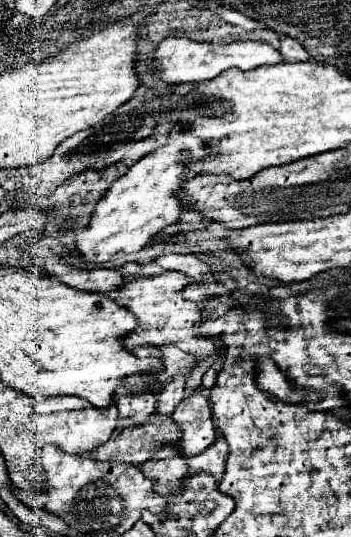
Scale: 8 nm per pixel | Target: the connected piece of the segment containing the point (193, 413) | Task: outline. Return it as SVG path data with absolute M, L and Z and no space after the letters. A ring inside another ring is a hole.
M190 394L186 396L174 410L172 414L176 426L182 432L180 442L174 444L178 454L190 458L196 456L198 452L206 450L214 438L214 420L212 420L212 410L210 402L202 394Z

